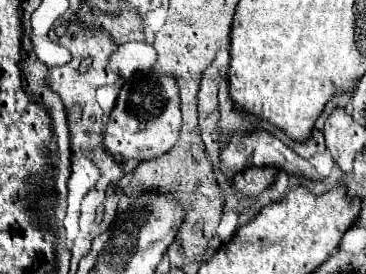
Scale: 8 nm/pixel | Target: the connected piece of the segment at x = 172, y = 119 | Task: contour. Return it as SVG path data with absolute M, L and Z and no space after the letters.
M142 72L136 78L124 82L116 100L116 108L108 116L104 148L124 166L134 166L132 162L148 162L166 154L174 146L180 126L182 116L174 80L162 74Z

